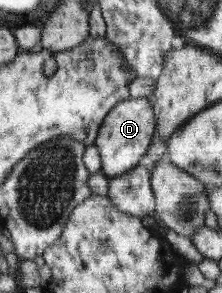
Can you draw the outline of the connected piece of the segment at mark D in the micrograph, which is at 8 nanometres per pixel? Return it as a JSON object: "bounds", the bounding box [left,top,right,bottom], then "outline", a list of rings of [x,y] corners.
{"bounds":[95,98,156,178],"outline":[[[129,98],[116,104],[106,114],[95,141],[101,159],[101,173],[114,178],[135,169],[141,159],[146,157],[156,126],[154,107],[147,98]]]}

